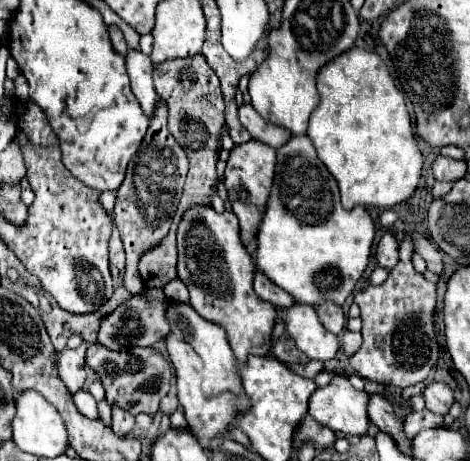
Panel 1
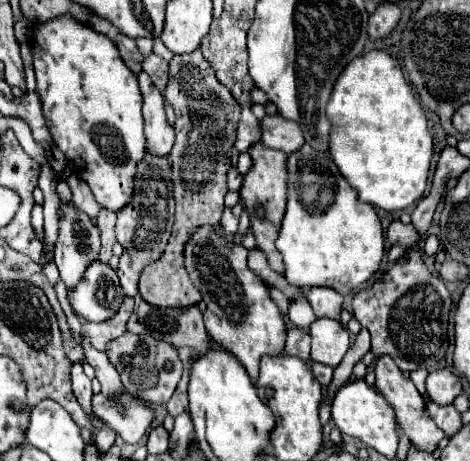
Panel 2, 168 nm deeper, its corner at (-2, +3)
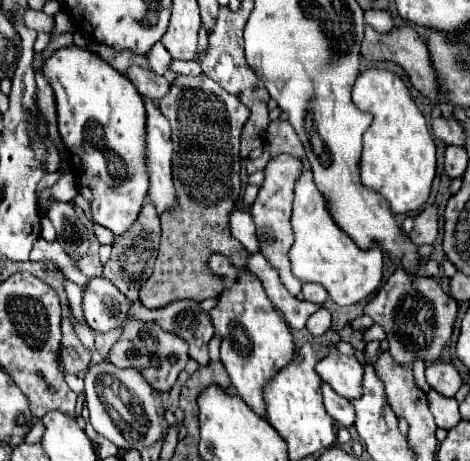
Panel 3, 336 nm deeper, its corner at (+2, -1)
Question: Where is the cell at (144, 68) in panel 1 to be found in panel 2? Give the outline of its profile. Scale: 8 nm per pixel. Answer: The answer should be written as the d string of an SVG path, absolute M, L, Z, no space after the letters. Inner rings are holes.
M139 72L139 88L143 94L145 152L155 156L169 156L175 142L175 128L167 122L163 96L145 72Z

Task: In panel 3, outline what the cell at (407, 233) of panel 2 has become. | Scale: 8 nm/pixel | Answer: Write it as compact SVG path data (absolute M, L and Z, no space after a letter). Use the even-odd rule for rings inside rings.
M429 206L427 210L421 210L415 218L413 218L413 230L407 234L409 240L415 246L421 244L433 244L437 238L437 208Z

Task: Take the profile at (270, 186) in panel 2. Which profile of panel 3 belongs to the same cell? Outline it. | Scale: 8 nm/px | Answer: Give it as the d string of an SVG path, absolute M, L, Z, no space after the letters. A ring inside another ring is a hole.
M281 154L269 160L269 164L265 166L265 180L263 186L259 188L259 196L251 208L251 216L253 222L257 226L257 240L259 240L259 252L267 258L267 262L277 268L281 282L285 284L285 288L297 296L301 292L301 284L299 280L295 280L293 272L291 272L291 264L287 264L287 248L291 246L291 204L293 204L293 184L299 176L299 168L301 162L293 156Z

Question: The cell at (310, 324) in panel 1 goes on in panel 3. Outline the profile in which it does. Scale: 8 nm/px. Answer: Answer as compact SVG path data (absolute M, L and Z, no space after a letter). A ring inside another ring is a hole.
M329 342L329 354L315 364L315 372L321 376L323 382L331 384L331 388L341 394L343 398L359 396L359 384L363 378L363 364L353 358L345 356L335 348L337 342Z

